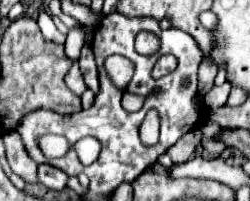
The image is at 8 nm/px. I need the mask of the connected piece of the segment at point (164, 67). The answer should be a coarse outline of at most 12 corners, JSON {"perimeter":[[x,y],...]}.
{"perimeter":[[164,54],[157,60],[157,79],[176,68],[176,58]]}

